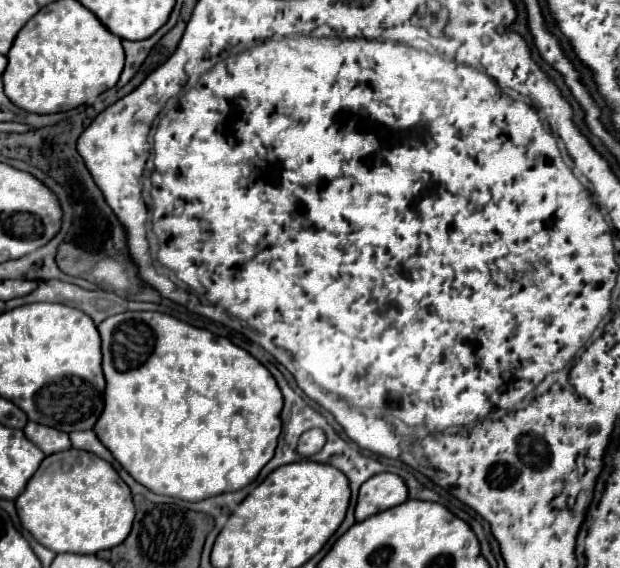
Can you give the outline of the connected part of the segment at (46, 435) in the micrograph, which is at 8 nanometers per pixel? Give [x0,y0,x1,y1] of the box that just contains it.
[24,422,70,454]

